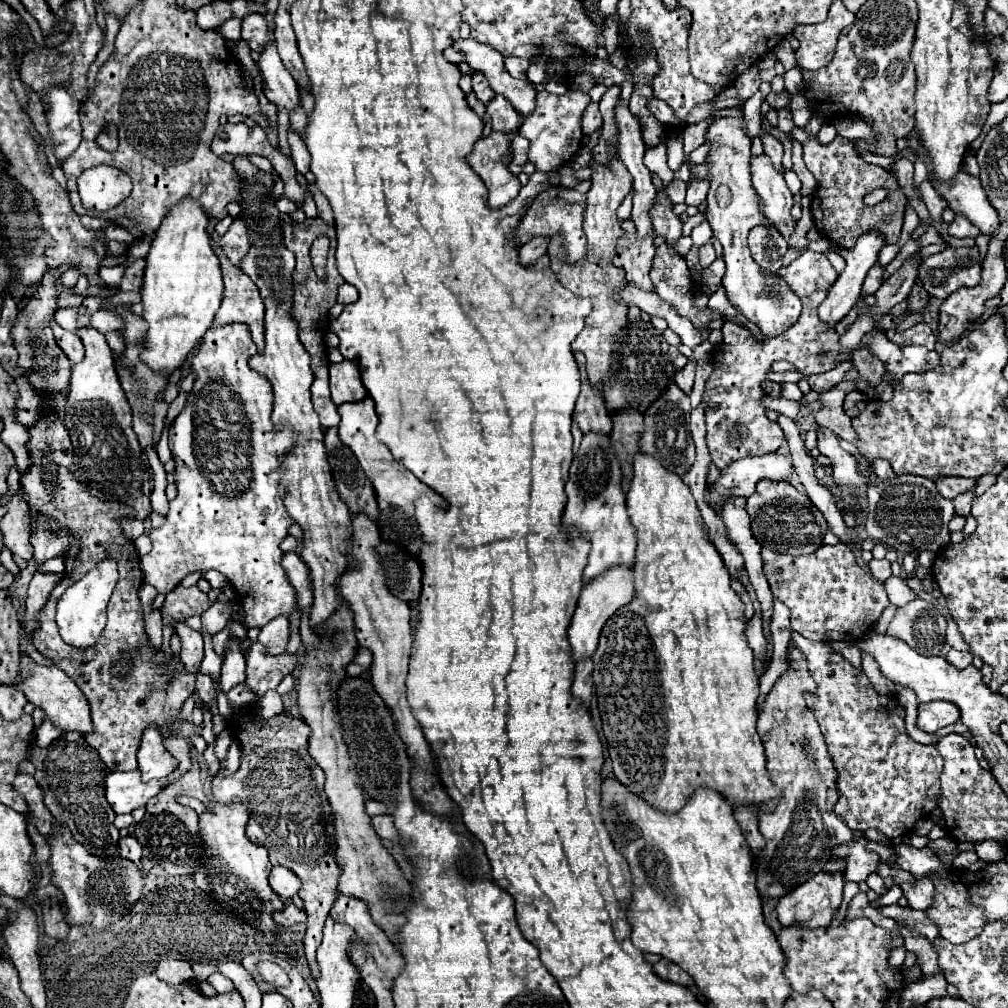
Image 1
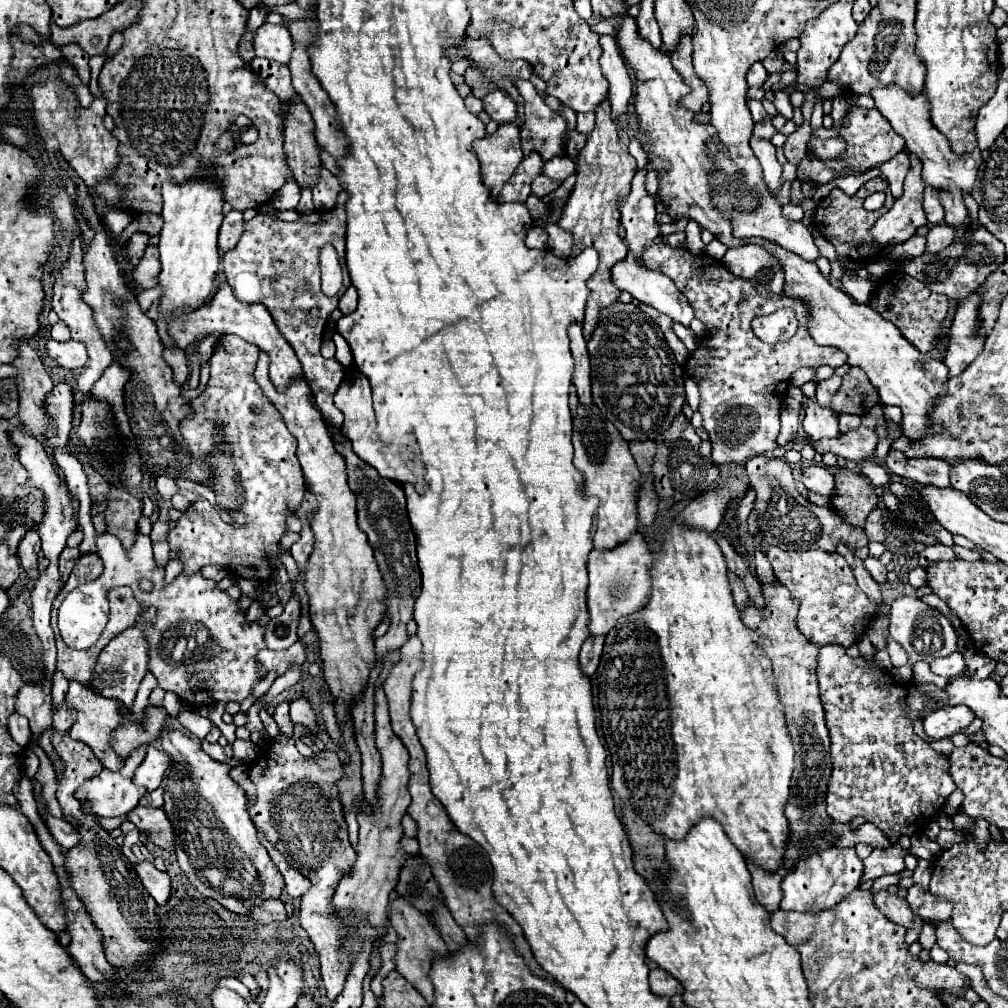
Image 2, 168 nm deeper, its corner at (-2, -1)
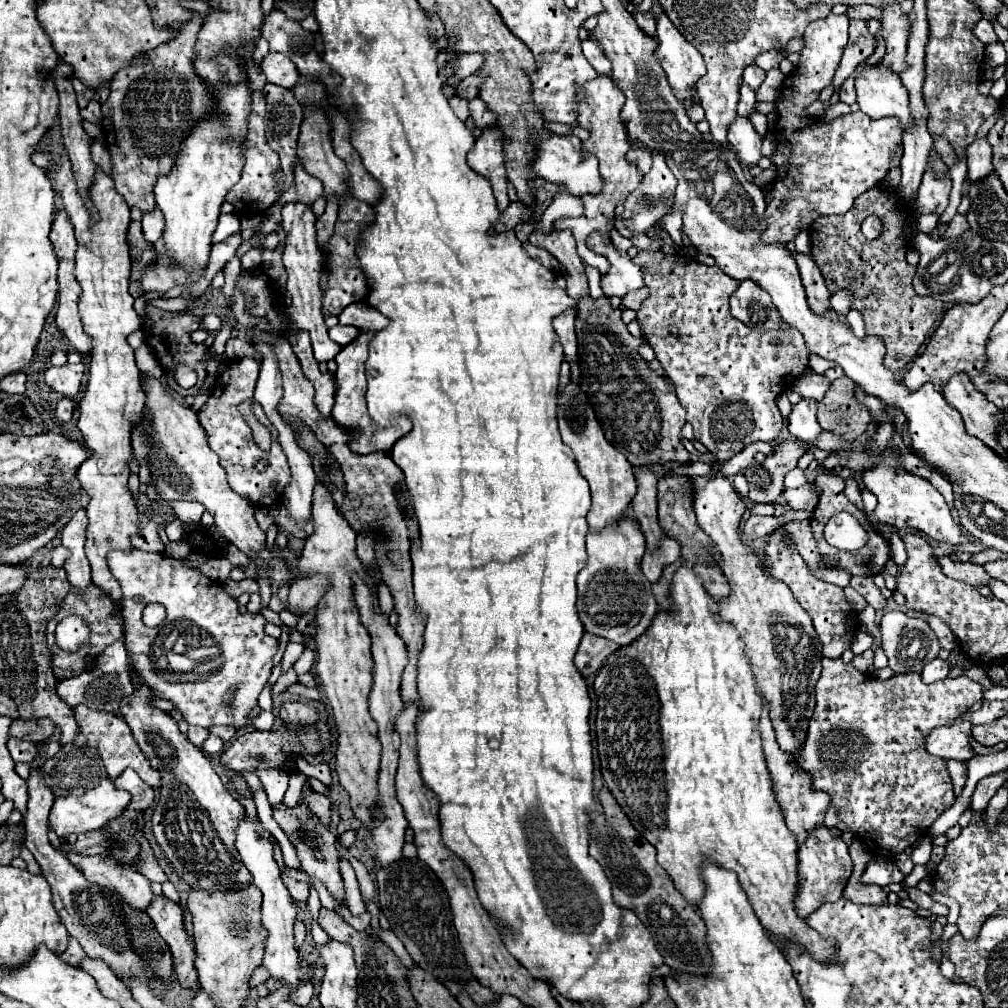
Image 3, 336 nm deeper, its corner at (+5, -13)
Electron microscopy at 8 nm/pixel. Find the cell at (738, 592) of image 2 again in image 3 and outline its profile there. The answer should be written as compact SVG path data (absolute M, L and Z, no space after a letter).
M695 563L693 569L697 571L697 575L701 575L705 589L717 599L723 601L729 597L729 583L725 579L725 575L719 571L719 567L709 567L703 563Z

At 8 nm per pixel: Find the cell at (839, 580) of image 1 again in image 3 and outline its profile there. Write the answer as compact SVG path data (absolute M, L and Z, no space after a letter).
M781 531L771 533L769 543L765 547L763 561L765 561L765 575L769 575L777 581L783 581L791 589L795 599L801 603L801 607L813 619L813 627L823 645L823 651L821 651L823 657L833 657L833 659L841 657L841 653L851 647L851 641L853 641L855 633L859 631L859 617L847 603L843 589L839 585L817 579L809 571L809 567L801 559L801 555L797 551L793 551L793 547L789 543L785 543L785 535L781 535Z

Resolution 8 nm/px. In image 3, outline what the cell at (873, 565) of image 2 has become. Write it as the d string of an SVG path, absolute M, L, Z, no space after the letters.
M857 575L851 577L851 587L865 597L865 601L873 607L873 609L883 609L885 607L885 597L881 595L879 587L873 583L871 575Z

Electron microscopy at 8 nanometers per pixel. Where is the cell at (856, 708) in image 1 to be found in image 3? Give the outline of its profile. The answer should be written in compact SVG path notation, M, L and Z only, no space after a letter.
M823 659L823 671L821 671L821 677L815 685L815 695L817 695L817 705L815 705L815 711L813 711L813 717L809 721L809 731L807 731L807 741L805 741L805 747L801 749L799 753L799 767L805 769L809 775L811 775L811 787L817 789L817 791L823 791L823 793L829 793L829 799L831 799L831 805L829 805L829 811L827 811L827 817L825 817L825 825L837 825L837 829L841 831L855 831L859 837L861 837L861 843L867 847L867 851L873 855L873 857L897 857L899 853L903 853L907 847L913 847L917 845L927 833L929 833L929 827L933 825L933 821L953 805L955 801L955 793L953 793L953 783L951 783L951 777L947 773L947 767L945 767L945 761L927 753L925 749L925 737L935 729L935 727L941 727L941 725L951 725L959 715L963 715L975 701L979 701L983 697L983 687L969 679L967 675L961 675L961 677L955 677L955 679L943 679L943 681L937 681L937 683L931 683L931 685L925 685L921 681L921 677L917 673L905 673L905 675L893 675L891 679L887 681L879 681L875 679L873 675L865 675L861 671L857 671L851 663L845 665L841 659Z

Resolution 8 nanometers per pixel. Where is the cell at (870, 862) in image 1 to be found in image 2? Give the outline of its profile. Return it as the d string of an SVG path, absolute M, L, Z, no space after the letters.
M898 843L886 849L874 849L872 855L864 859L862 881L870 881L882 875L904 871L904 857L906 857L906 849L902 849Z

